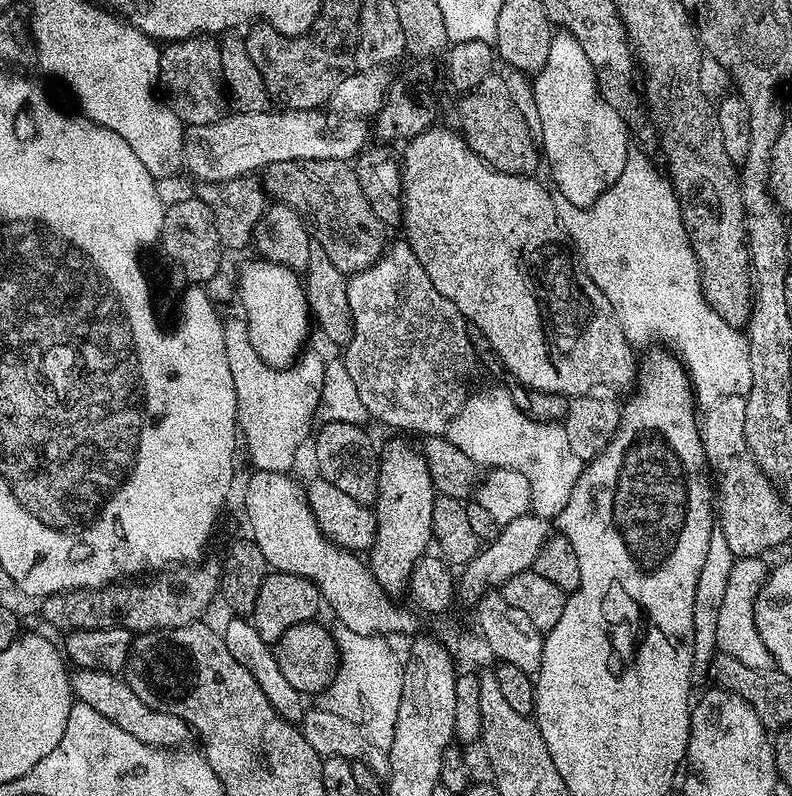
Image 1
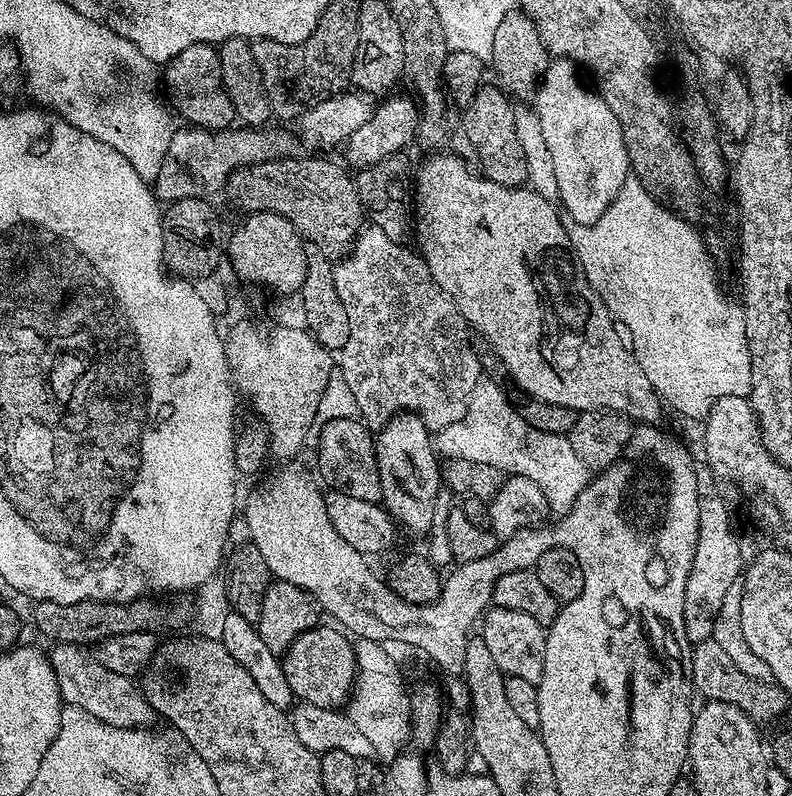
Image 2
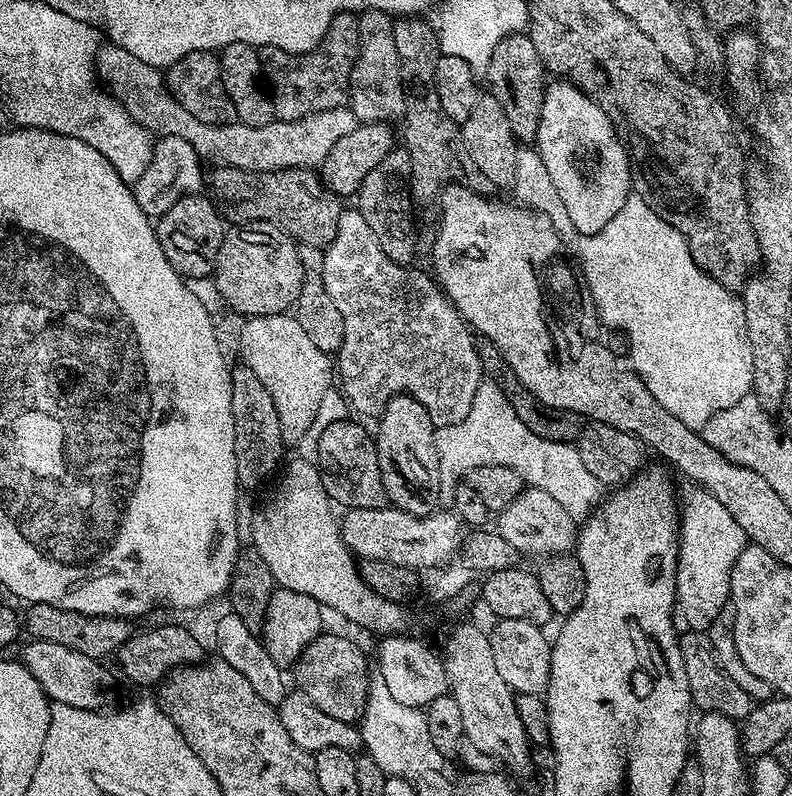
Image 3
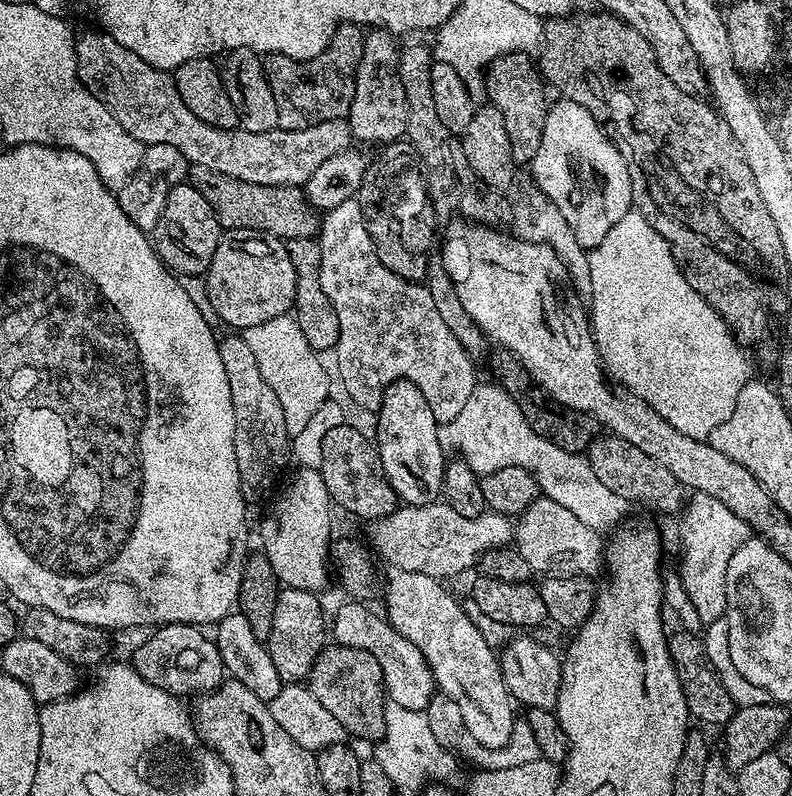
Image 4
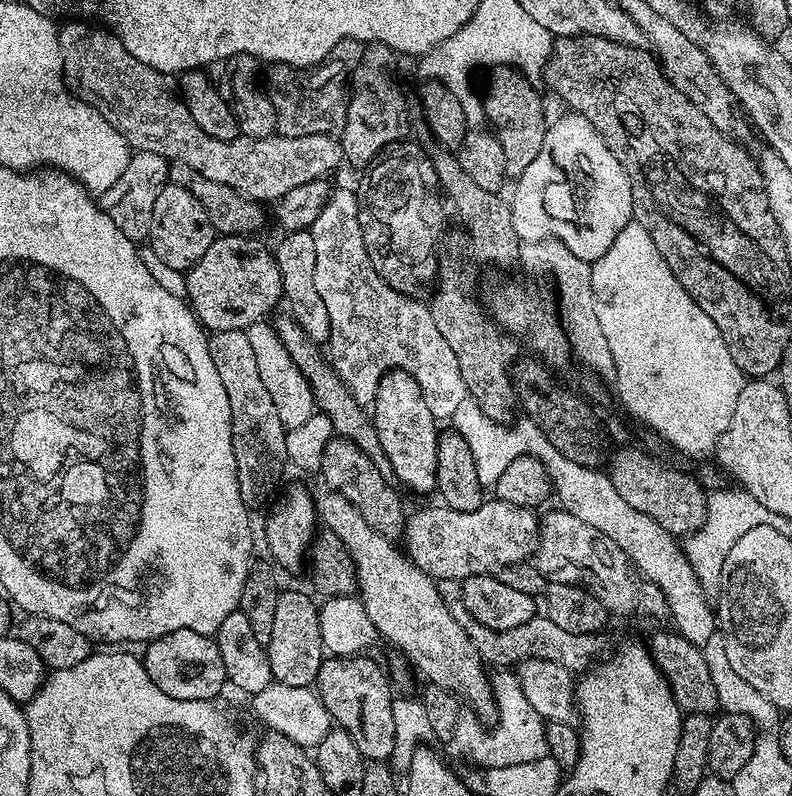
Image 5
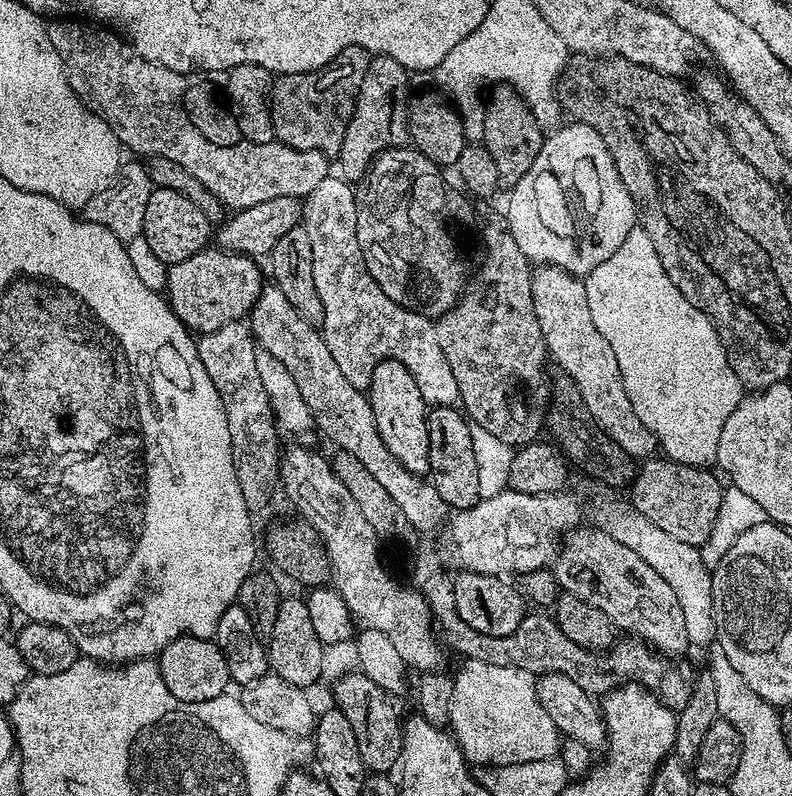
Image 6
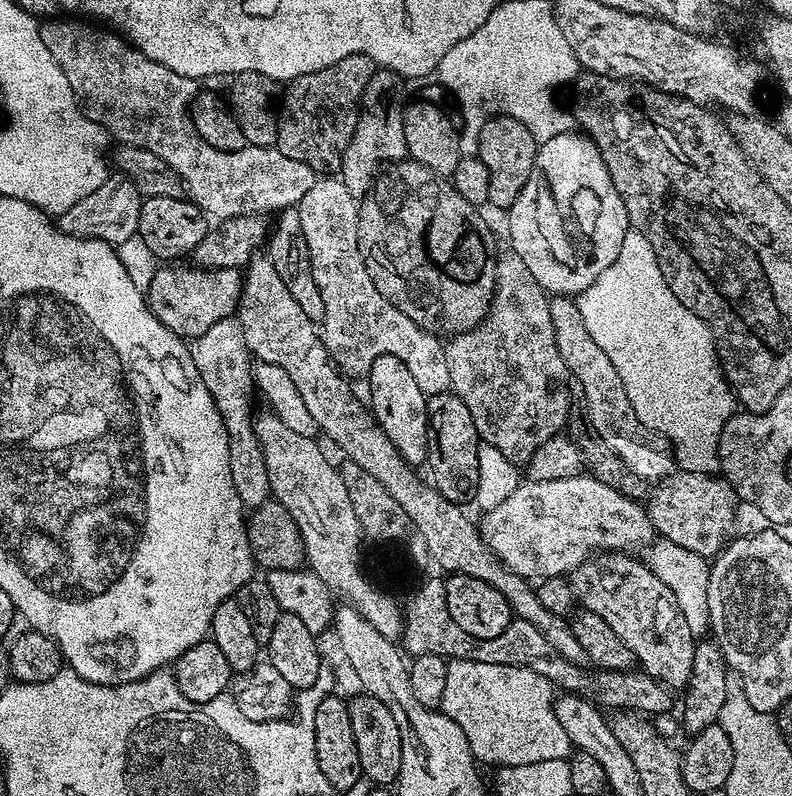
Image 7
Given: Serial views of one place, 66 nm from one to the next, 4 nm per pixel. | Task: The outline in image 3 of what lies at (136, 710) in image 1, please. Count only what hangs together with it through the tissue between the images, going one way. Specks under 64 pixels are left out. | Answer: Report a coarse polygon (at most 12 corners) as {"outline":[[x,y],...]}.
{"outline":[[29,639],[22,663],[52,704],[100,710],[112,672],[56,642]]}

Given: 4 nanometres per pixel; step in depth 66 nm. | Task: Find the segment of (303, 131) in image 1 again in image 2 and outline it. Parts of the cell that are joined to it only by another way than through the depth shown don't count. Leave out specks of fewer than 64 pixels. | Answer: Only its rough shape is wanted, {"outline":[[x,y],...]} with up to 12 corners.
{"outline":[[260,126],[172,133],[160,202],[211,197],[234,170],[293,151]]}

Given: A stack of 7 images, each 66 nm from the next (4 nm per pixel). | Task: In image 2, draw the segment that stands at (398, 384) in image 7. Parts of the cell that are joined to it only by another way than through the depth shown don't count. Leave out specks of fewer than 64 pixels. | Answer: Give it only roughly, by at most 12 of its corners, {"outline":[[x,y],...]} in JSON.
{"outline":[[420,416],[375,433],[382,507],[401,529],[436,516],[442,460]]}

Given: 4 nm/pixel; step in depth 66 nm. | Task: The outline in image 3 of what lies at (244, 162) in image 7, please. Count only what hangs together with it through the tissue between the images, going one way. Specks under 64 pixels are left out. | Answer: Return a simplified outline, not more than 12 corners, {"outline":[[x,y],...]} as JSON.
{"outline":[[111,42],[96,74],[157,137],[251,172],[315,169],[358,123],[351,107],[261,128],[203,124],[161,69]]}

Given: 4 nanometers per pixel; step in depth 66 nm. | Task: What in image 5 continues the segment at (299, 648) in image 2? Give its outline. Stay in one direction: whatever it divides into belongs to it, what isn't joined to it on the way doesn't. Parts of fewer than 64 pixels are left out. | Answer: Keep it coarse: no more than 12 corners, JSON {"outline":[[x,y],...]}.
{"outline":[[332,656],[314,685],[365,761],[391,761],[390,676]]}

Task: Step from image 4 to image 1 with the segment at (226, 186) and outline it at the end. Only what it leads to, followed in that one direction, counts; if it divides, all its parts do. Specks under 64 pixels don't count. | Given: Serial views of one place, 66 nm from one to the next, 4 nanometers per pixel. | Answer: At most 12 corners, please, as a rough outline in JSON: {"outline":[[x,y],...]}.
{"outline":[[274,162],[269,197],[304,217],[345,274],[386,248],[355,167]]}

